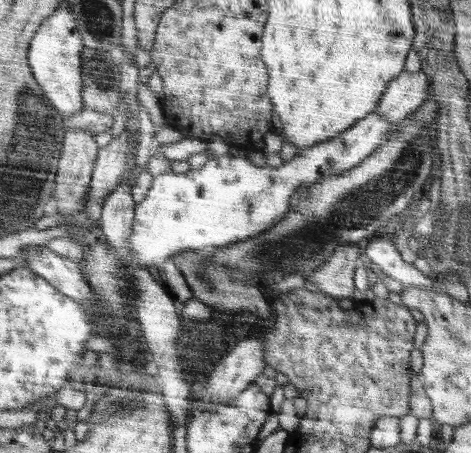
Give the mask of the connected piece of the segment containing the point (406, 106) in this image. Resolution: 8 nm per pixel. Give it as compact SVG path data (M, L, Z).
M423 70L402 72L390 82L374 111L385 115L392 124L401 122L430 97L430 81Z

